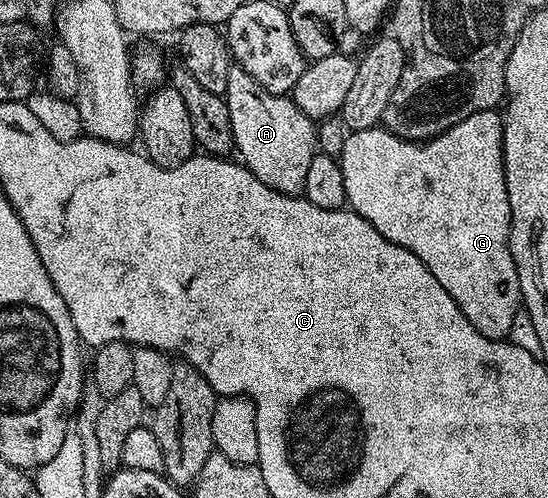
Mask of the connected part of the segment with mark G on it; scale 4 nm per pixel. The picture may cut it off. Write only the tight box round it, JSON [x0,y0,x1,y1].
[339,110,523,340]

